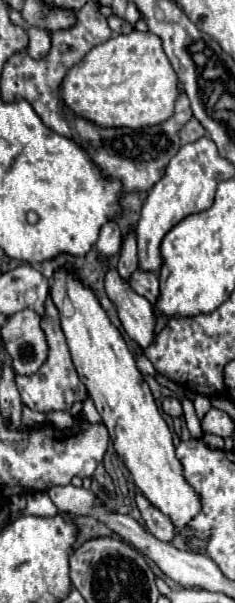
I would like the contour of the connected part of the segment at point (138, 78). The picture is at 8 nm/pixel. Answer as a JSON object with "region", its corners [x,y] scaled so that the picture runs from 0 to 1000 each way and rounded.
{"region":[[[566,51],[396,78],[336,108],[302,111],[260,138],[285,181],[421,211],[600,214],[711,201],[753,164],[753,121],[728,114],[685,65]]]}

